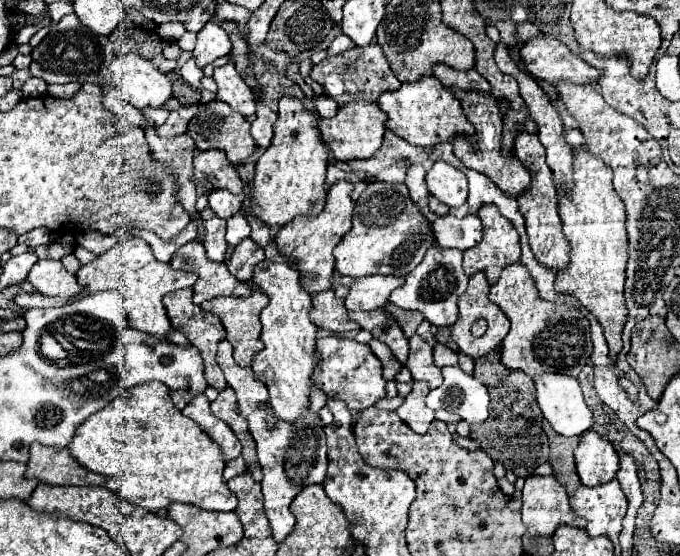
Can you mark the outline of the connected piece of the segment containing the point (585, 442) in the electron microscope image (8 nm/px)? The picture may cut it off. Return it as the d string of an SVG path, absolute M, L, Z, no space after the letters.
M586 431L580 445L574 451L576 469L582 485L596 487L614 479L620 469L620 457L616 449L594 431Z

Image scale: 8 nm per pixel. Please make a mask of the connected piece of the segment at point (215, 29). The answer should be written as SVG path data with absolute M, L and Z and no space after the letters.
M208 21L200 31L198 31L198 41L194 47L194 59L198 67L206 67L214 59L228 55L230 53L230 39L228 33L218 25Z

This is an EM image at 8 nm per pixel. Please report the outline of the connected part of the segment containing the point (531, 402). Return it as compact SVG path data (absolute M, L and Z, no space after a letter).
M502 345L474 361L474 377L486 385L490 395L490 417L484 423L470 425L470 437L494 459L502 461L518 477L530 477L532 471L548 461L548 437L542 431L542 411L534 399L534 381L524 371L504 367L500 361Z

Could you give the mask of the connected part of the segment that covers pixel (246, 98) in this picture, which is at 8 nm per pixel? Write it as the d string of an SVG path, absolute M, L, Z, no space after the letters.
M226 63L222 67L216 67L214 81L218 85L218 93L216 93L218 101L228 103L234 111L242 113L244 117L254 115L256 99L254 99L250 87L244 83L244 79L238 75L234 63Z

